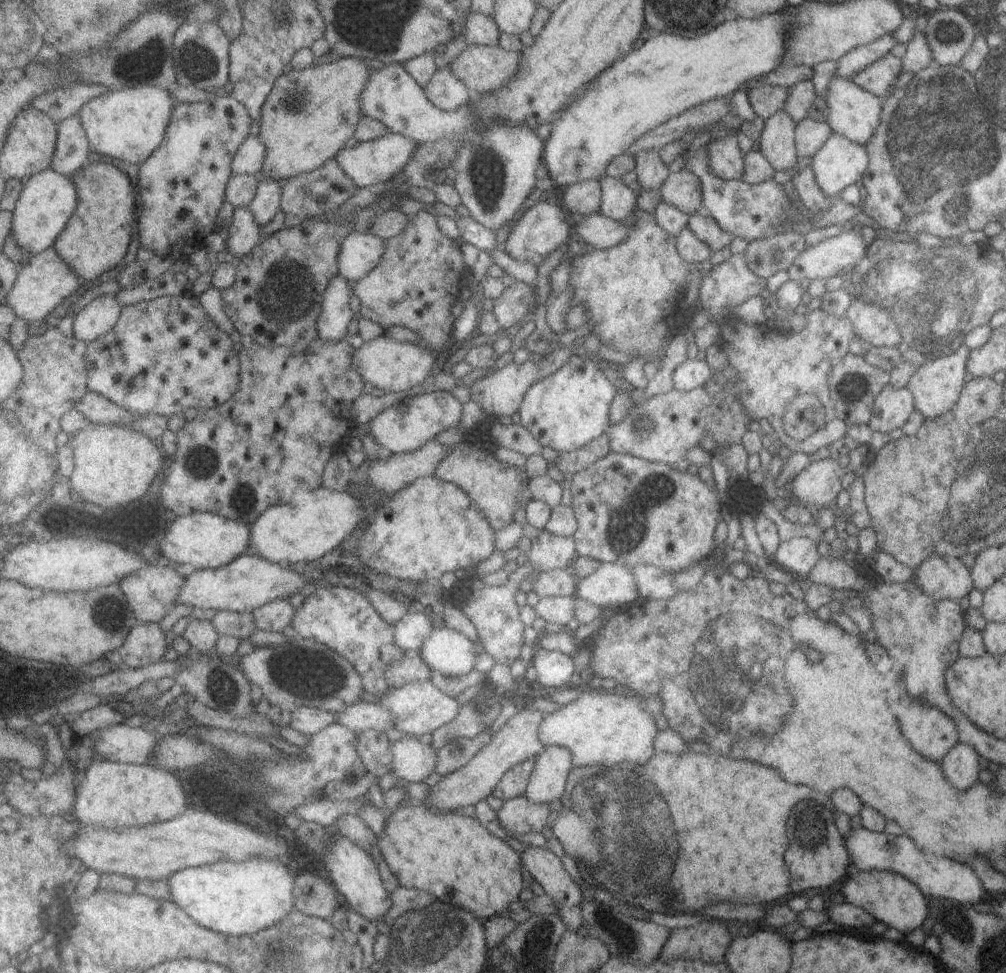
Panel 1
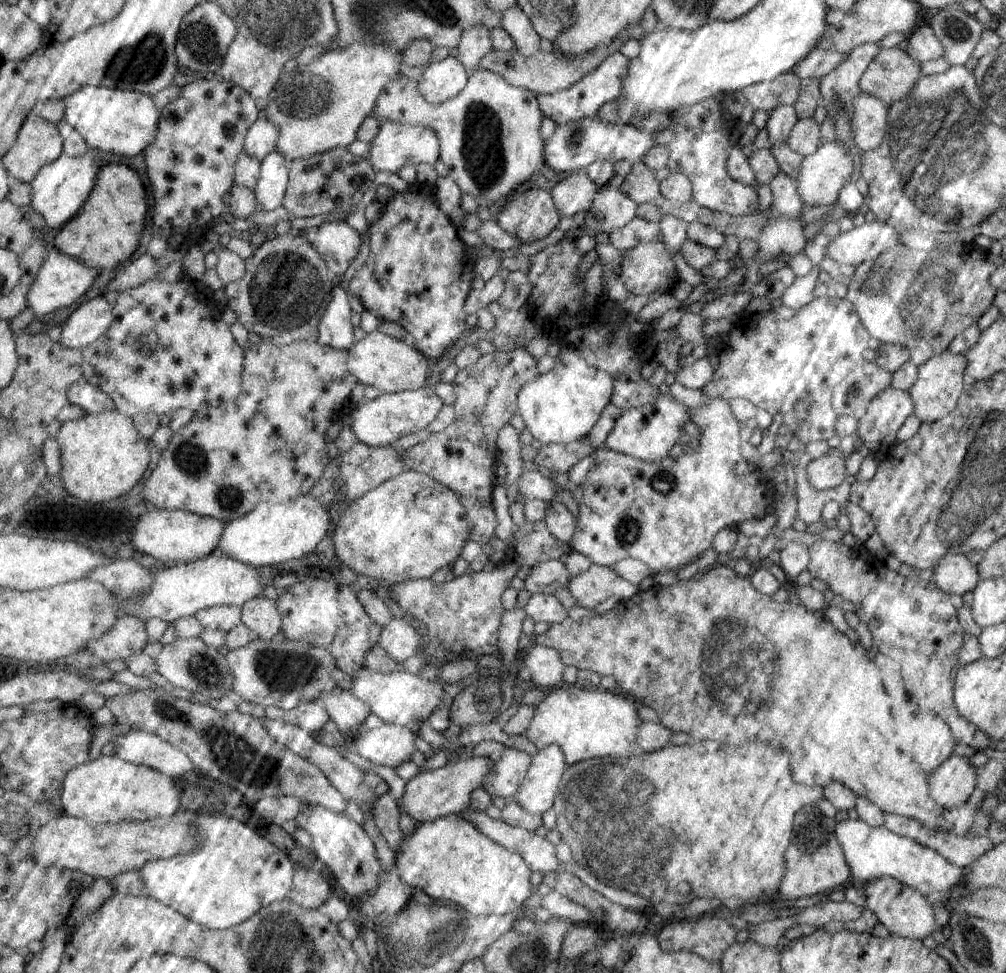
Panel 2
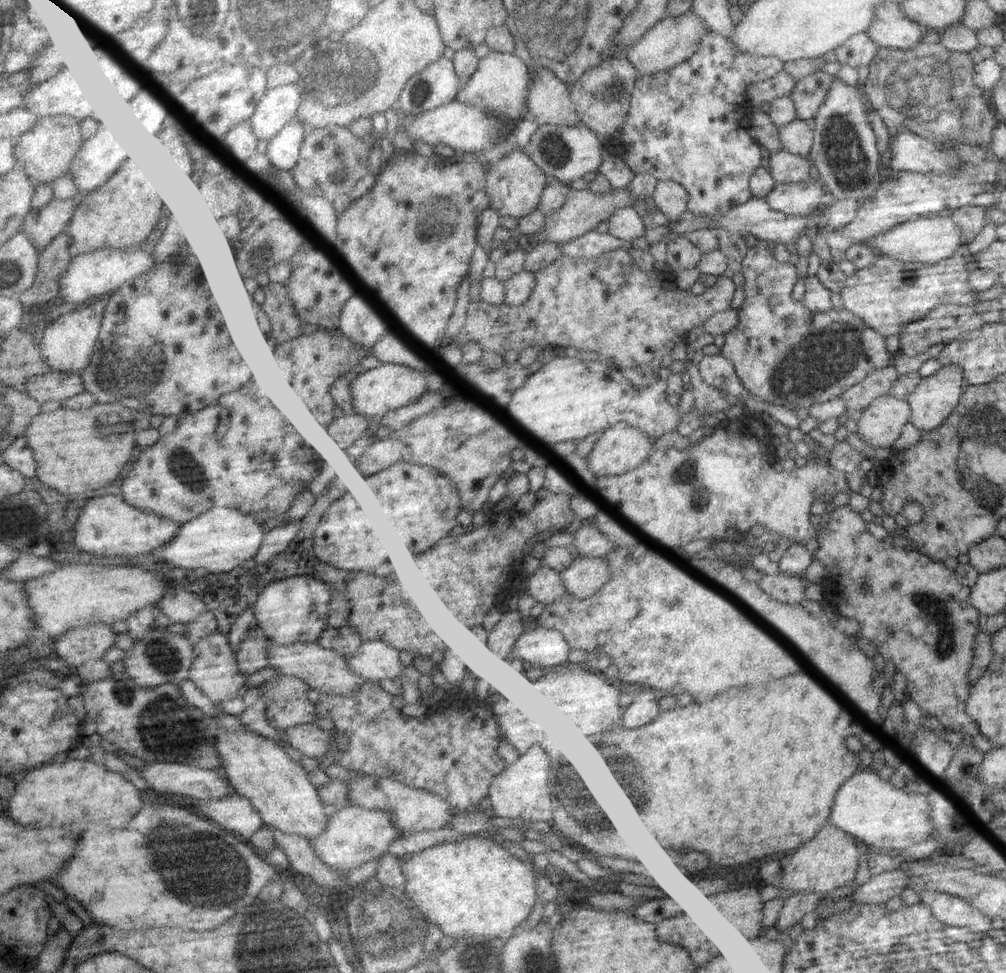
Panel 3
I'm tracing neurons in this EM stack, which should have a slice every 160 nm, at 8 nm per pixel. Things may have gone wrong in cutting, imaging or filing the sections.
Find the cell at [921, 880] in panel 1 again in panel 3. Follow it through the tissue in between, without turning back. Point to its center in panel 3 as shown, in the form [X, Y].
[888, 820]

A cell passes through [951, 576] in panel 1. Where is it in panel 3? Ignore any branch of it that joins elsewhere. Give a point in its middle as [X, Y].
[994, 553]

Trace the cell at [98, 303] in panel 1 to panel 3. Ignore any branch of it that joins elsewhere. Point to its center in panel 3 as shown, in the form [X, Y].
[68, 345]

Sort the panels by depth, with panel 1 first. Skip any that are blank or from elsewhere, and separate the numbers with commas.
1, 2, 3

